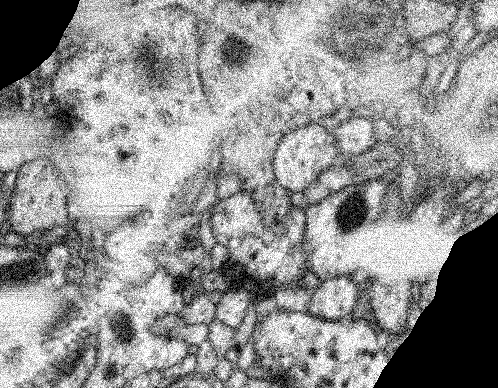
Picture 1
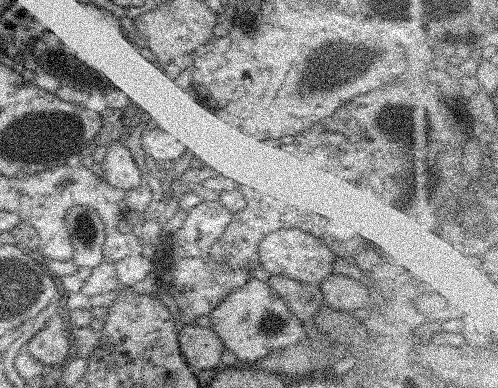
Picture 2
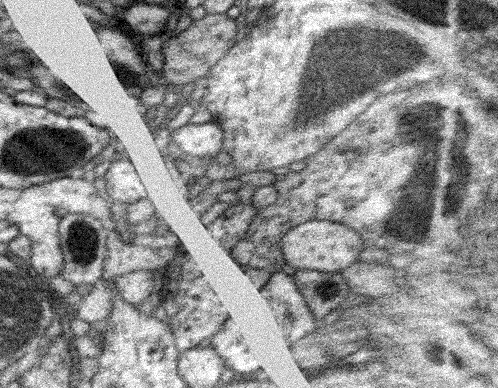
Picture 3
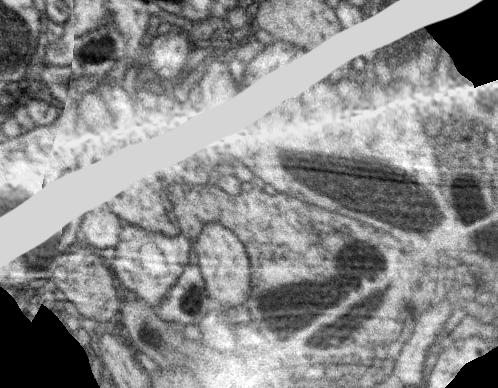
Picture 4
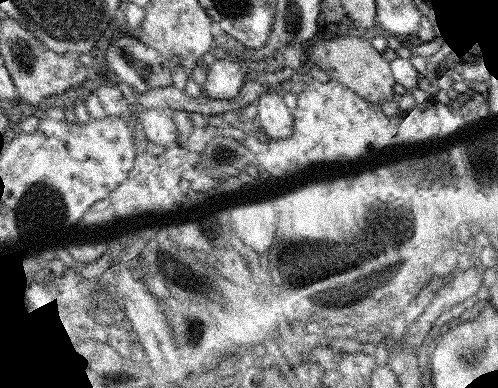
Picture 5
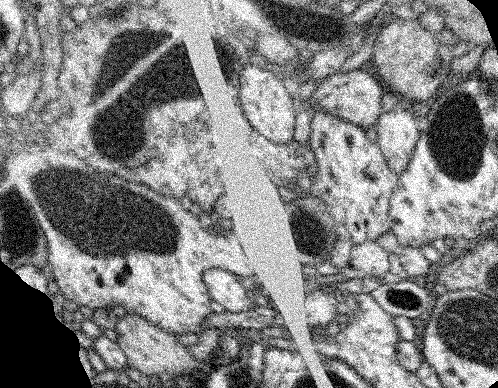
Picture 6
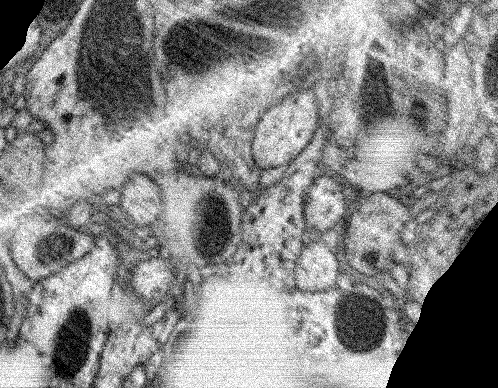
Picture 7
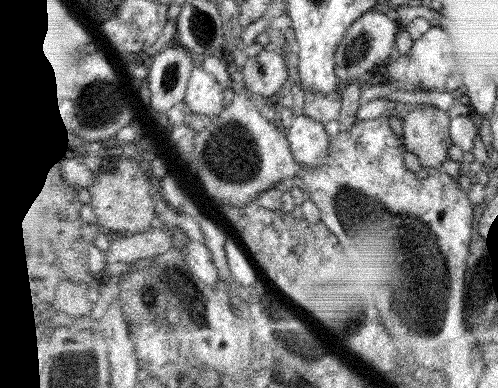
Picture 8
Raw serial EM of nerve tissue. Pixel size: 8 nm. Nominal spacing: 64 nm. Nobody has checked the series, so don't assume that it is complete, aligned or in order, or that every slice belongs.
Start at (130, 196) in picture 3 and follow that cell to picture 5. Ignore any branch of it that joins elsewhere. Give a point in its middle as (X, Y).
(225, 79)

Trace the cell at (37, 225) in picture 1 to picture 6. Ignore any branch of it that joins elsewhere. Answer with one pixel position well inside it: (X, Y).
(152, 350)

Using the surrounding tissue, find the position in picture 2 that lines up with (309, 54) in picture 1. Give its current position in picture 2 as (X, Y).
(417, 190)

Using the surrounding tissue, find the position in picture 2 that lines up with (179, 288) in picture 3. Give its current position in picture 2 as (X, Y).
(173, 268)

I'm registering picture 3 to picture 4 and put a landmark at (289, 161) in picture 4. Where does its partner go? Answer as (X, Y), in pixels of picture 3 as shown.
(285, 129)

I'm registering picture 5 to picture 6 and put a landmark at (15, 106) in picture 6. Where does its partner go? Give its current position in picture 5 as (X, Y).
(475, 275)

